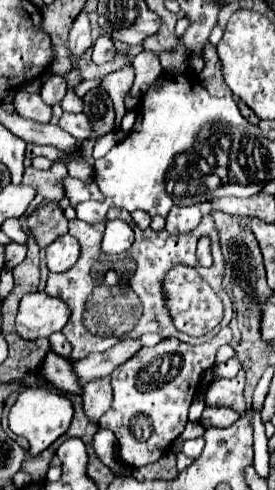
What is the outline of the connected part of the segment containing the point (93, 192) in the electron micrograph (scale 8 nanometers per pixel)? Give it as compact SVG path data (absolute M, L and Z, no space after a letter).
M66 178L64 180L64 188L66 188L66 196L70 198L70 204L76 206L84 200L104 200L100 188L94 184L94 182L80 182L76 178Z

